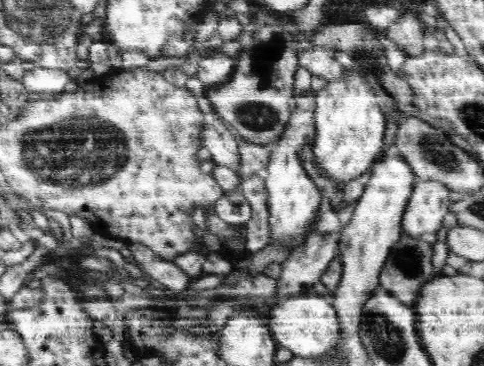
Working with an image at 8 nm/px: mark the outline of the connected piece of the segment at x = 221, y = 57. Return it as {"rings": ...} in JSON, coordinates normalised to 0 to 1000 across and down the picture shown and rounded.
{"rings":[[[426,128],[407,180],[405,213],[430,238],[448,235],[475,219],[488,180],[488,158],[475,158],[463,142]]]}

